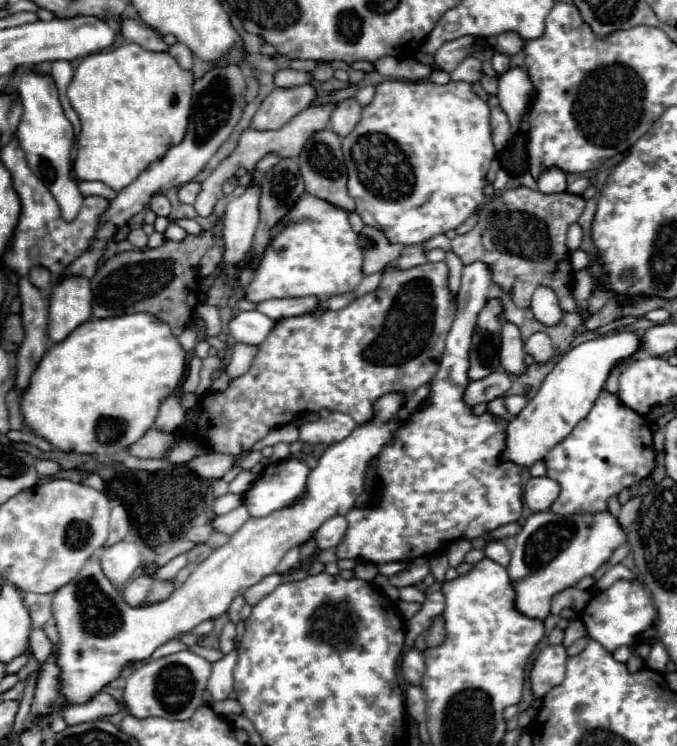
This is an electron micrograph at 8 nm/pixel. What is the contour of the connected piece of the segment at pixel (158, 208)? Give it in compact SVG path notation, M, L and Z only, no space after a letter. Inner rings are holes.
M155 195L153 199L151 199L151 203L149 203L149 209L155 213L155 215L169 215L171 213L171 203L169 203L169 199L165 197L165 195Z

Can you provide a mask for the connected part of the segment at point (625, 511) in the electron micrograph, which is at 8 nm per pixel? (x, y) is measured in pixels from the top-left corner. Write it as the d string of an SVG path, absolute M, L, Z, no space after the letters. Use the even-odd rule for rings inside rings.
M631 497L623 507L621 507L621 513L619 513L619 523L623 527L631 525L637 517L637 511L639 511L639 505L641 505L641 497Z

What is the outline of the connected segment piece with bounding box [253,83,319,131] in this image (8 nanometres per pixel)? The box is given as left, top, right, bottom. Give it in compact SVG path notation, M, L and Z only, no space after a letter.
M311 83L299 85L299 87L289 87L289 89L273 89L265 101L261 103L259 111L253 117L253 127L255 129L281 129L291 117L301 113L311 105L311 101L319 93Z

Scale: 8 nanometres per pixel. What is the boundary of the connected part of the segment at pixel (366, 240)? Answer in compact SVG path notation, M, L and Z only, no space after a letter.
M365 227L359 233L359 247L363 253L363 273L379 273L385 269L385 265L399 259L403 247L401 243L389 243L385 239L383 231L377 231L377 227Z

